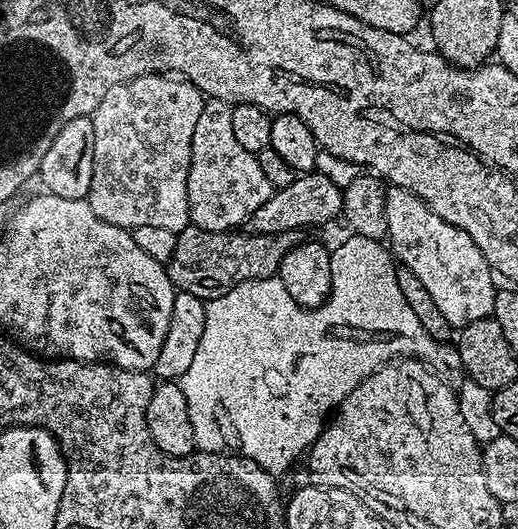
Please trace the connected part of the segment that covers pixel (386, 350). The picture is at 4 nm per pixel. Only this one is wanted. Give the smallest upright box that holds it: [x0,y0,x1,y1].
[180,235,464,475]

